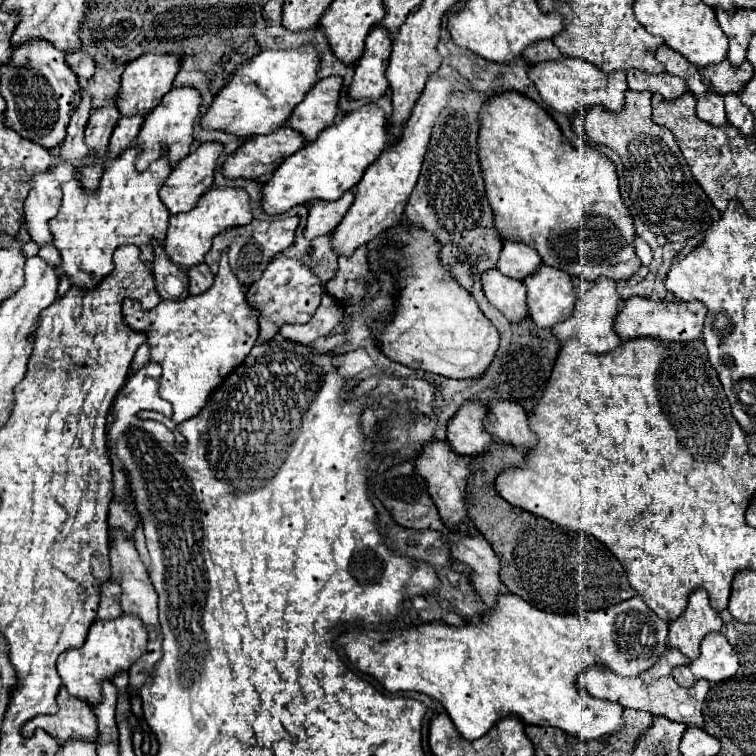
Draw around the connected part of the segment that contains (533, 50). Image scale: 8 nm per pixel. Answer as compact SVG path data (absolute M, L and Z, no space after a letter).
M542 40L538 44L532 44L526 52L522 52L522 58L528 64L536 64L536 62L546 62L546 60L558 60L558 58L562 58L562 54L554 46L552 40Z

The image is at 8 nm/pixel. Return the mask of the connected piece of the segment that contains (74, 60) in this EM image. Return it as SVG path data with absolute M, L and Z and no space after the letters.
M78 50L74 54L66 54L66 64L70 64L70 68L74 70L74 74L80 78L80 80L90 80L94 76L94 60L84 52L84 50Z

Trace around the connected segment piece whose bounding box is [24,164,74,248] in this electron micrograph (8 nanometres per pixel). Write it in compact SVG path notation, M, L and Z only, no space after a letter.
M62 164L58 168L36 174L30 180L32 188L24 202L24 214L28 234L32 242L38 244L38 248L52 242L48 220L58 212L62 200L62 184L70 180L70 176L74 176L74 166Z

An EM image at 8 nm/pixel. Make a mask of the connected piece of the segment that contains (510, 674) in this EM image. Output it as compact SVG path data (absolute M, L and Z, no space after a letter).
M508 592L498 596L498 604L480 616L478 624L466 622L462 626L450 626L442 620L434 620L390 632L354 629L342 633L337 642L358 671L372 674L386 690L416 690L438 700L446 708L458 732L466 736L466 740L484 736L496 720L510 714L518 714L518 718L526 724L554 726L572 736L592 740L606 738L622 728L622 706L606 700L596 700L586 692L580 692L576 684L578 674L592 664L608 664L608 668L620 676L638 676L640 672L654 666L658 656L664 652L666 636L668 622L658 618L640 596L634 596L602 612L566 616L532 608L526 604L526 600Z

